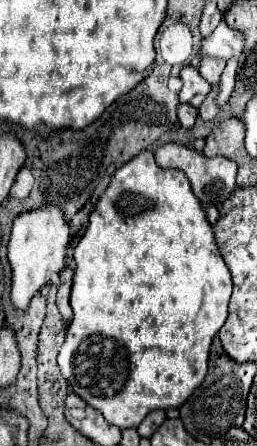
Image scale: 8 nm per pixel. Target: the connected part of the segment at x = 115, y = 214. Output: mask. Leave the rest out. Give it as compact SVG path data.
M144 151L144 153L136 155L134 159L130 159L128 163L124 163L114 173L108 189L102 193L100 201L96 203L94 211L90 213L90 223L74 249L74 259L76 259L76 273L74 273L74 287L72 287L72 297L70 297L74 317L68 327L66 341L58 355L60 371L62 371L64 379L70 383L72 391L80 399L84 399L88 405L92 405L96 411L100 411L108 423L112 423L120 429L138 427L142 423L142 419L154 409L180 407L194 393L194 389L204 381L204 375L208 371L210 343L228 317L228 301L232 295L230 271L228 271L226 263L222 261L222 255L214 241L212 227L206 219L206 213L204 213L200 201L192 193L188 177L180 169L158 167L152 151Z

